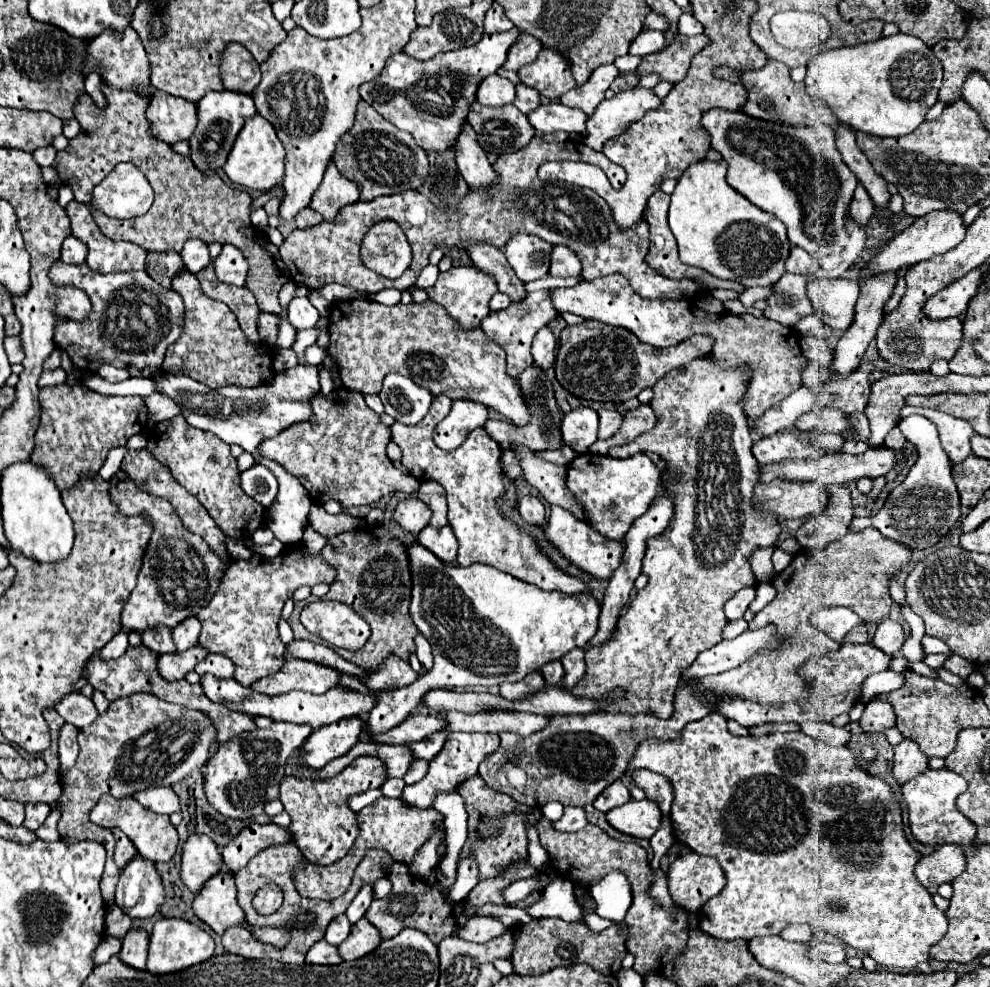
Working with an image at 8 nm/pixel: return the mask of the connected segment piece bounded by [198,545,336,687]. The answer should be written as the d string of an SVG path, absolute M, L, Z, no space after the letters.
M290 545L276 559L250 559L232 561L220 587L212 601L200 609L198 619L202 623L200 645L210 653L220 653L232 659L236 665L234 679L242 685L252 685L254 681L276 673L284 663L284 643L278 637L278 619L286 599L300 585L316 585L320 581L332 583L336 571L316 555L308 557L306 549L300 545Z

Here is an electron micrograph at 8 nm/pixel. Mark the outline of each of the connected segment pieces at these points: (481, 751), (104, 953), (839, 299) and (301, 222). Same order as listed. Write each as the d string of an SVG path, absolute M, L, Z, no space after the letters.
M450 733L442 751L436 755L436 759L430 761L430 771L428 775L414 783L414 785L406 785L402 799L408 805L416 805L416 807L432 807L432 799L436 791L456 791L456 787L474 777L478 773L478 765L496 751L496 747L500 745L500 737L498 735L490 735L490 733Z
M104 935L104 939L100 941L100 945L98 945L96 953L94 953L94 963L96 965L106 963L112 955L118 955L120 949L122 949L122 941L120 939L116 939L112 935Z
M816 279L808 283L808 297L824 325L848 331L854 323L854 305L860 285L848 279Z
M306 207L304 211L298 211L298 215L296 215L296 225L298 225L300 229L304 229L304 227L312 227L312 225L318 225L320 221L322 221L322 215L316 213L316 211L312 211L310 207Z

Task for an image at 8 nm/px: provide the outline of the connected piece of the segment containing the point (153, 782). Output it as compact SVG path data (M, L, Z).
M148 693L112 701L106 713L98 715L92 725L79 730L77 741L80 752L74 767L62 773L62 795L60 801L56 801L56 809L62 813L58 833L66 843L90 839L106 847L108 857L100 889L108 907L114 903L114 889L118 883L118 867L112 859L116 841L107 828L94 825L88 819L92 807L104 793L124 799L148 787L172 787L174 783L180 783L210 759L210 749L214 751L214 735L216 729L204 713L172 705Z

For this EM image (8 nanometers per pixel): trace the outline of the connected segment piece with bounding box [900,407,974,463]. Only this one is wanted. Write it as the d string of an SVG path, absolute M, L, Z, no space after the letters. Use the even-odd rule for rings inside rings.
M902 407L900 419L908 417L910 413L920 413L938 427L940 443L942 443L944 451L948 453L948 457L952 459L952 463L960 463L970 455L970 451L972 451L970 439L974 435L974 431L972 431L972 425L968 421L956 419L948 413L940 413L934 409L922 409L922 407Z

